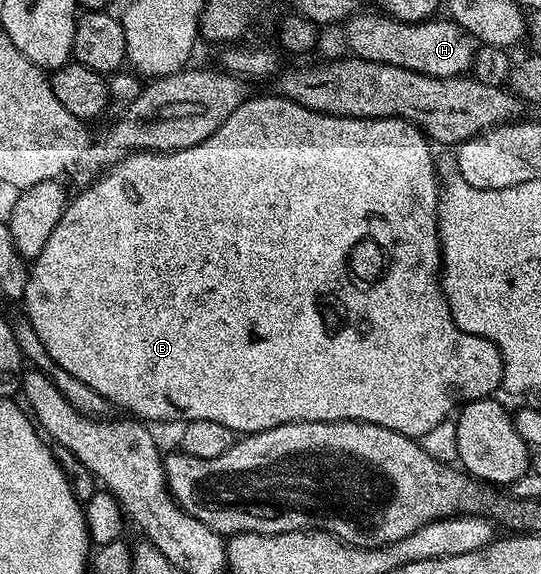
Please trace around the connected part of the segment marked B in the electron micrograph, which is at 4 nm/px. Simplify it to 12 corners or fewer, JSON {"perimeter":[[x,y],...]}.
{"perimeter":[[249,97],[22,305],[145,423],[423,439],[500,350],[433,143]]}

